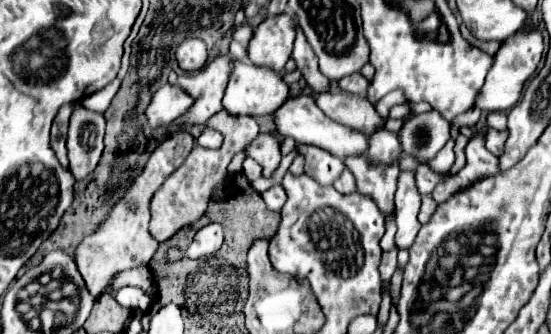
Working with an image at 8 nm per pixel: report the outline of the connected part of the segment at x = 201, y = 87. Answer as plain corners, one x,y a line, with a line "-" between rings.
218,56
206,64
206,68
198,70
196,74
184,74
178,78
178,86
192,96
194,104
178,116
172,126
182,128
188,124
204,124
212,114
222,110
222,96
224,84
228,84
228,56

